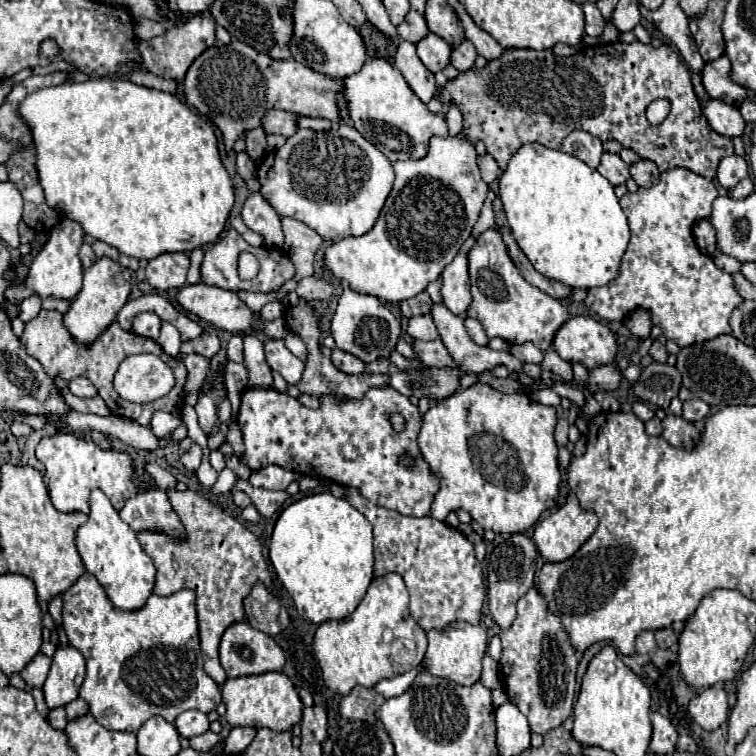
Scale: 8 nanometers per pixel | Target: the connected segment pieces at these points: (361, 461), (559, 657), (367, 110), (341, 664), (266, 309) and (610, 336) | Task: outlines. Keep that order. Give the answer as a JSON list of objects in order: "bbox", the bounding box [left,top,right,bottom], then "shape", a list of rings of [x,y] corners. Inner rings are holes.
[{"bbox":[237,384,439,516],"shape":[[[389,384],[367,390],[359,400],[337,400],[327,394],[319,402],[321,406],[317,410],[309,410],[275,388],[245,388],[237,416],[245,446],[239,462],[251,470],[277,464],[303,476],[355,488],[369,502],[403,516],[429,516],[435,492],[439,490],[439,478],[427,468],[423,456],[419,456],[417,434],[423,424],[419,408]],[[393,412],[405,418],[401,432],[395,432],[389,422]],[[405,452],[415,458],[415,468],[399,466],[399,456]]]},{"bbox":[499,586,577,734],"shape":[[[537,586],[531,588],[517,604],[517,616],[511,628],[499,632],[503,642],[501,670],[505,672],[505,690],[511,702],[527,716],[531,732],[547,734],[549,730],[563,724],[563,720],[573,712],[575,700],[575,670],[577,656],[569,642],[567,630],[563,628],[559,616],[555,616]]]},{"bbox":[339,58,447,162],"shape":[[[371,58],[359,72],[341,78],[339,94],[349,106],[353,128],[375,148],[379,148],[391,162],[423,158],[427,154],[431,136],[447,136],[445,116],[431,114],[413,94],[401,72],[385,58]]]},{"bbox":[313,572,427,694],"shape":[[[395,572],[373,578],[363,602],[351,616],[327,620],[317,628],[313,650],[327,688],[339,694],[349,694],[357,684],[373,688],[379,680],[395,678],[417,666],[427,650],[427,634],[409,612],[409,594],[403,578]]]},{"bbox":[261,300,283,320],"shape":[[[273,300],[273,302],[269,302],[267,306],[263,306],[263,310],[261,310],[261,314],[267,318],[267,320],[275,320],[275,318],[283,318],[283,304],[281,302],[277,302],[277,300]]]},{"bbox":[553,316,617,368],"shape":[[[589,316],[569,318],[553,338],[555,352],[567,362],[581,362],[585,368],[613,364],[617,356],[615,334]]]}]

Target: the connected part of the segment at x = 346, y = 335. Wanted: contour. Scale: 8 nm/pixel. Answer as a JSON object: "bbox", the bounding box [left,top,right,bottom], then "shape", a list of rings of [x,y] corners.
{"bbox":[331,288,401,364],"shape":[[[349,288],[343,290],[331,320],[331,336],[335,338],[337,348],[369,364],[381,356],[389,356],[389,352],[395,348],[399,340],[399,334],[401,334],[399,320],[389,312],[389,308],[379,298],[357,294]]]}

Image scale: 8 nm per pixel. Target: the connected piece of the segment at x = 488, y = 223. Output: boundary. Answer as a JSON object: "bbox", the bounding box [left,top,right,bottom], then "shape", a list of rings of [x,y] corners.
{"bbox":[471,192,495,238],"shape":[[[489,192],[487,202],[483,204],[483,216],[477,220],[475,228],[471,230],[471,236],[473,236],[473,238],[481,236],[487,228],[495,228],[495,214],[493,214],[493,206],[491,206],[493,200],[495,200],[495,192]]]}

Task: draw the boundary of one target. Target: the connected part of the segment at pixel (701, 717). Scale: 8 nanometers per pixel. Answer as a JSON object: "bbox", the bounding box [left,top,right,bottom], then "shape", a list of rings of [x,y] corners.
{"bbox":[689,684,729,730],"shape":[[[715,684],[693,696],[689,702],[689,714],[703,730],[717,730],[729,716],[727,690],[723,684]]]}

